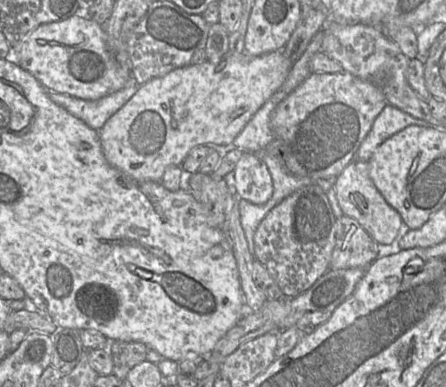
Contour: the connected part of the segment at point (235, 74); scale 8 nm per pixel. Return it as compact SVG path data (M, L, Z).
M280 50L266 54L252 56L245 52L238 54L227 53L218 62L206 61L201 64L188 64L174 69L169 73L155 77L148 82L140 85L135 94L114 113L98 131L102 153L106 161L125 175L138 181L160 182L165 169L168 166L181 166L183 160L189 152L200 145L232 146L233 140L241 132L255 112L282 86L292 67L290 59Z

